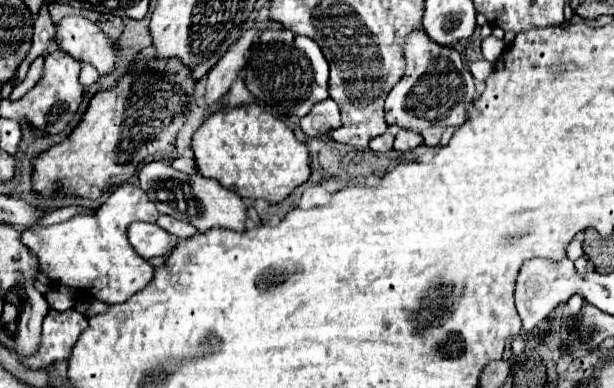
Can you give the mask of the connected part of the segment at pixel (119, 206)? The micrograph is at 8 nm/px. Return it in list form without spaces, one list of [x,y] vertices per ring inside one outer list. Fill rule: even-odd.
[[[120,185],[102,207],[94,213],[78,213],[72,219],[50,225],[50,227],[30,227],[24,229],[20,239],[38,259],[38,269],[56,285],[72,287],[90,293],[108,305],[126,301],[130,295],[146,287],[152,279],[154,267],[138,257],[126,239],[126,227],[132,221],[156,223],[158,209],[138,185]]]

